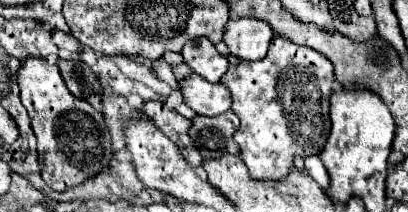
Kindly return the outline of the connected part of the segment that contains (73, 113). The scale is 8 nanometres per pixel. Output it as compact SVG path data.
M25 59L19 69L17 83L21 89L21 103L31 117L31 127L37 137L43 181L53 191L61 193L97 177L113 157L111 133L103 113L99 113L87 101L73 97L65 87L59 67L49 65L45 59Z

